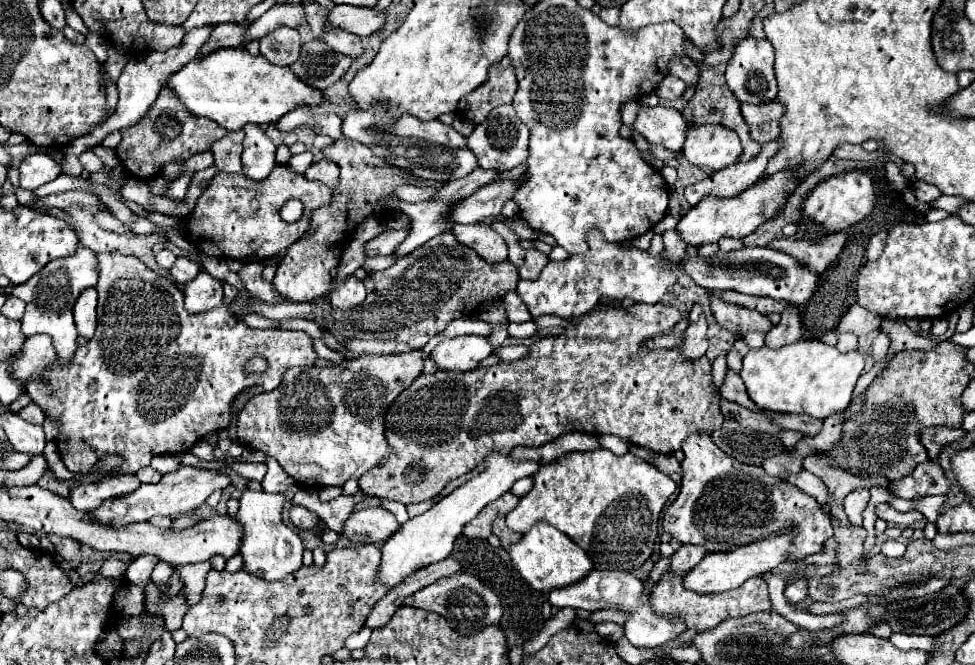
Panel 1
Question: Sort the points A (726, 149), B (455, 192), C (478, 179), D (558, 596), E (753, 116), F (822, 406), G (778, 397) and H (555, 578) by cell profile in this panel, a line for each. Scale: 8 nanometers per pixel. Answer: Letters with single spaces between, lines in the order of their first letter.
A
B C
D
E
F G
H

